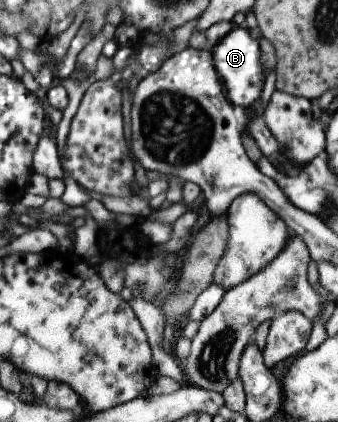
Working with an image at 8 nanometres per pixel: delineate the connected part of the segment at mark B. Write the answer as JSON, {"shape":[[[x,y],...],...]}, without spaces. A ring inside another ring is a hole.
{"shape":[[[233,26],[211,47],[211,61],[228,101],[237,110],[252,107],[254,101],[259,99],[265,78],[257,40],[252,39],[245,28]]]}

